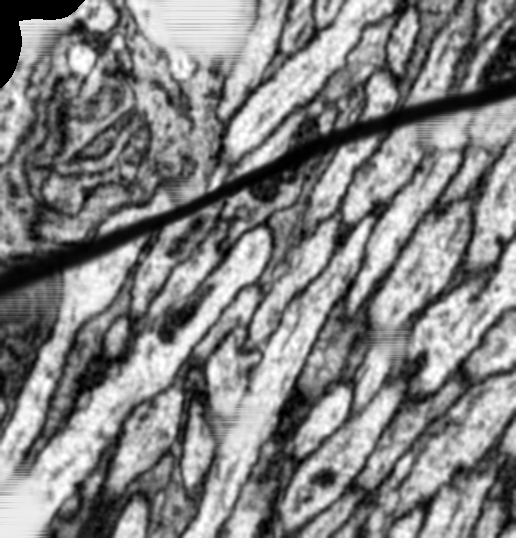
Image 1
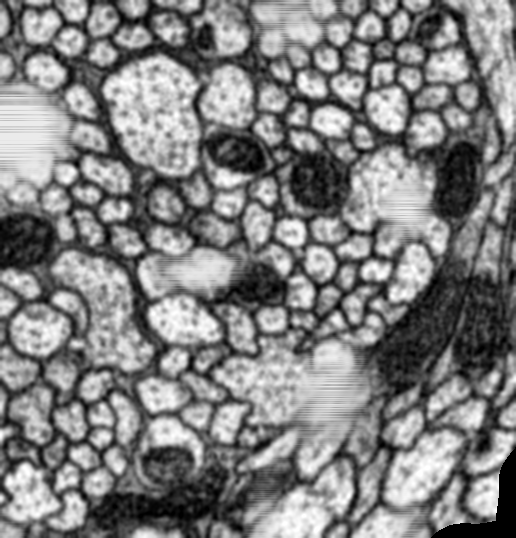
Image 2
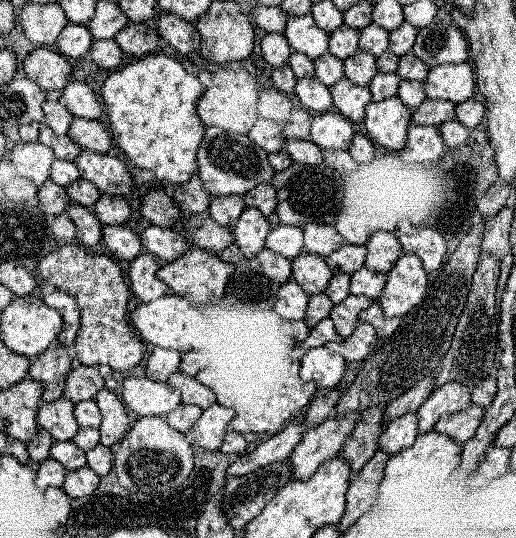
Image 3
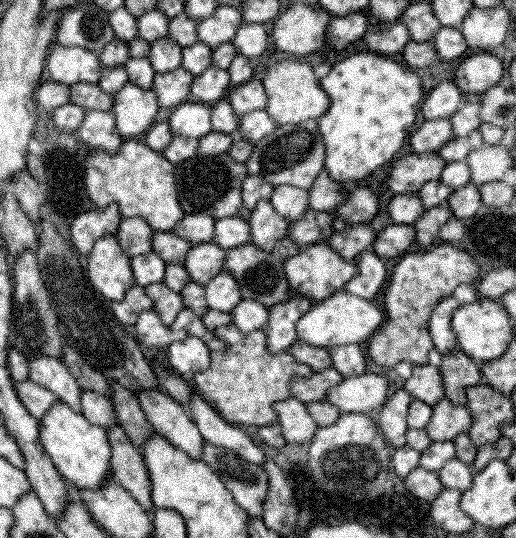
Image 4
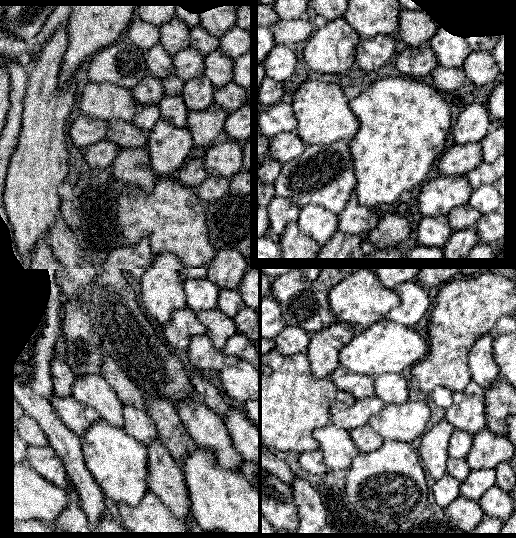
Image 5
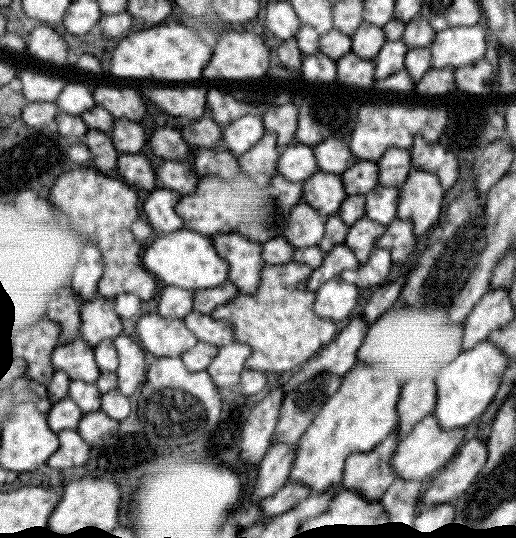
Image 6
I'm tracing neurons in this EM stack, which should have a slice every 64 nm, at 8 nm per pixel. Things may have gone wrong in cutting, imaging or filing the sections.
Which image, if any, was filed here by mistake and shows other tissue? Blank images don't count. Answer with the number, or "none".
1

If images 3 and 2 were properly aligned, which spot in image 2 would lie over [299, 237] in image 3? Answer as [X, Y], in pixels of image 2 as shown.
[301, 228]

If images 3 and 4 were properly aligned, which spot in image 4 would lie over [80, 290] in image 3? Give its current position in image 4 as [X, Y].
[430, 291]

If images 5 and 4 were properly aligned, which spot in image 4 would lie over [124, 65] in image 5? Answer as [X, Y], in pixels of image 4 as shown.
[93, 28]

